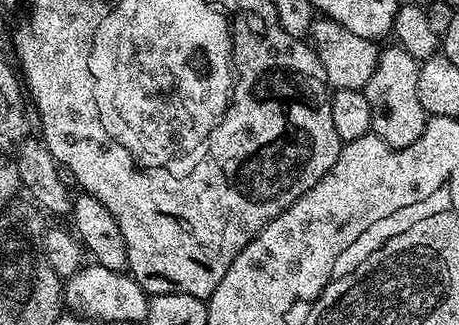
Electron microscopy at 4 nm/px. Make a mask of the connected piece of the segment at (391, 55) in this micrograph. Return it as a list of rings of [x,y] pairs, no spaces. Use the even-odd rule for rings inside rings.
[[[400,46],[384,47],[380,60],[370,77],[370,81],[362,88],[366,101],[370,101],[370,117],[372,131],[386,145],[391,147],[409,147],[422,137],[426,116],[422,109],[422,101],[418,101],[418,60],[410,57]]]

